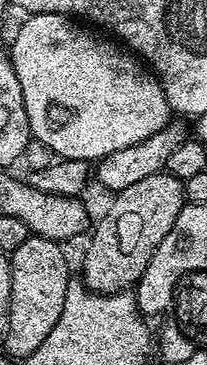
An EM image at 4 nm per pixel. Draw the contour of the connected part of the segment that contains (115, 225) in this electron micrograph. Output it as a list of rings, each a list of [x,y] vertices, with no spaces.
[[[163,170],[151,173],[151,177],[143,177],[143,181],[135,181],[135,185],[127,185],[127,189],[116,192],[112,199],[113,204],[106,209],[105,216],[98,223],[96,220],[88,236],[89,244],[85,247],[85,260],[82,261],[79,272],[85,286],[97,295],[115,295],[128,291],[141,280],[147,264],[155,257],[155,249],[159,249],[159,244],[163,242],[163,237],[167,237],[171,225],[175,225],[175,217],[179,217],[179,213],[185,208],[185,184]]]

